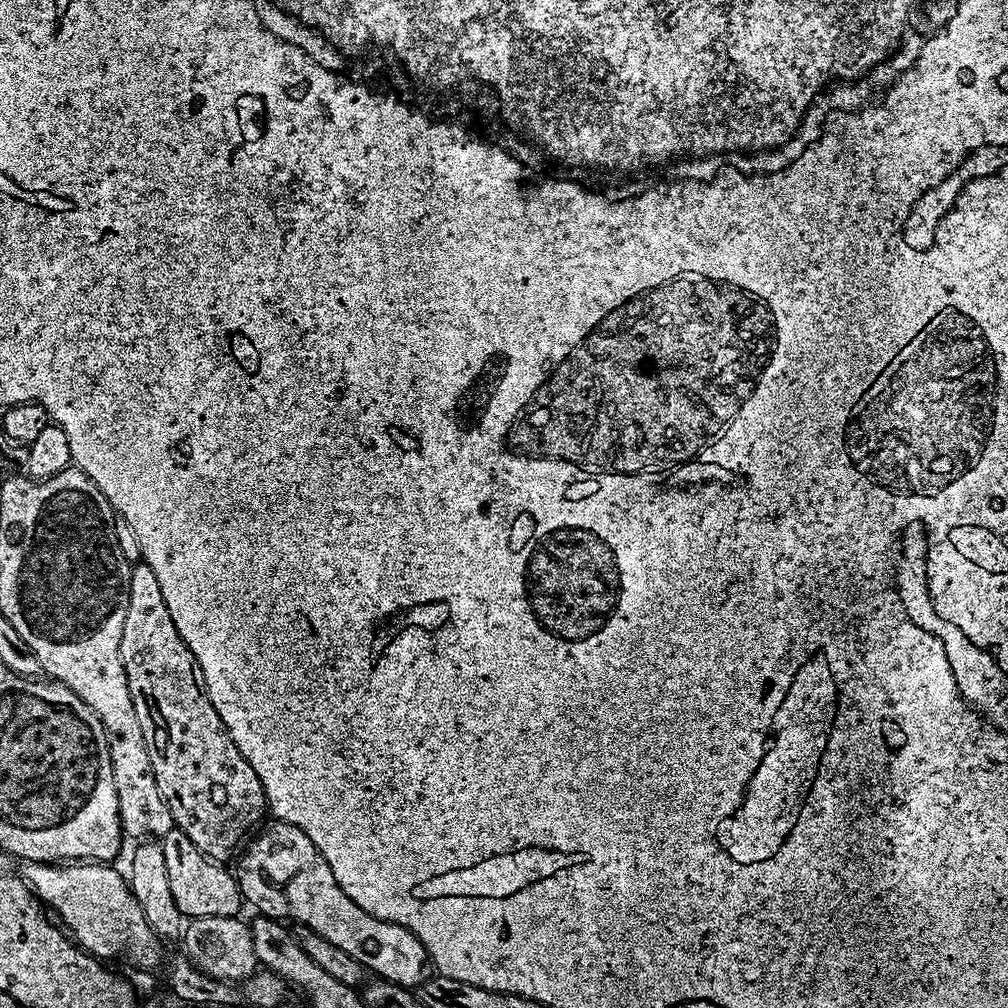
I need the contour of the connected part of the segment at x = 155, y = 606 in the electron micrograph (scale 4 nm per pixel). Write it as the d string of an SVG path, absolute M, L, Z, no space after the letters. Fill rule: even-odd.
M143 562L133 563L131 570L130 602L126 606L126 623L122 626L120 657L130 686L130 702L134 702L134 714L138 714L142 738L146 738L150 770L154 774L158 794L162 794L178 831L186 834L186 838L190 838L190 842L194 842L209 861L228 862L232 855L232 859L237 855L238 849L253 831L251 828L263 818L264 812L266 816L262 782L258 774L254 774L254 766L250 766L250 762L242 758L238 746L234 746L234 738L230 738L222 718L218 718L218 710L214 710L214 702L210 702L208 689L204 686L202 670L190 646L186 646L182 634L178 634L178 626L174 626L174 618L170 618L170 610L166 610L158 578Z

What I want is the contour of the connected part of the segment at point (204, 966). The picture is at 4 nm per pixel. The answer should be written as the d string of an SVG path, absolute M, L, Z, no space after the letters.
M197 916L189 919L182 932L183 940L183 955L210 978L221 982L243 982L257 971L252 929L236 916Z

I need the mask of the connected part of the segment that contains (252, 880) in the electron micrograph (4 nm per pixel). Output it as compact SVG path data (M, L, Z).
M272 822L261 836L255 836L247 841L246 847L239 853L240 865L234 868L234 875L236 883L240 885L241 897L247 903L249 900L257 908L255 911L259 915L281 922L293 920L293 925L322 934L326 942L334 942L338 950L346 950L346 954L350 954L350 958L358 961L369 973L375 974L379 979L389 980L391 984L416 990L433 975L434 965L424 943L401 924L386 922L355 904L344 893L342 886L338 886L332 867L326 862L326 858L322 858L314 842L310 842L310 838L306 838L306 834L298 830L298 826Z

